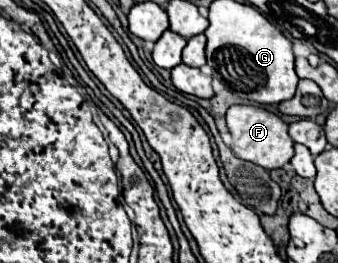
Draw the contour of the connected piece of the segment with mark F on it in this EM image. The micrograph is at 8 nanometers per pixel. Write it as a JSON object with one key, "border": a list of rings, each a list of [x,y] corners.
{"border":[[[233,104],[229,106],[227,114],[227,128],[233,136],[233,152],[247,162],[255,162],[267,170],[281,168],[287,164],[293,156],[293,140],[287,134],[287,124],[273,112],[261,108],[261,106],[251,106],[251,104]]]}

